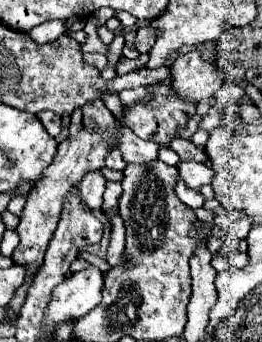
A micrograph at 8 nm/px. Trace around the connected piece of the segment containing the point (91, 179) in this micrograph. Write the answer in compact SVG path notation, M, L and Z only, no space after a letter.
M92 169L84 175L84 179L80 181L80 197L82 201L92 209L98 211L102 205L102 195L104 195L104 185L106 179L100 173L100 169Z

